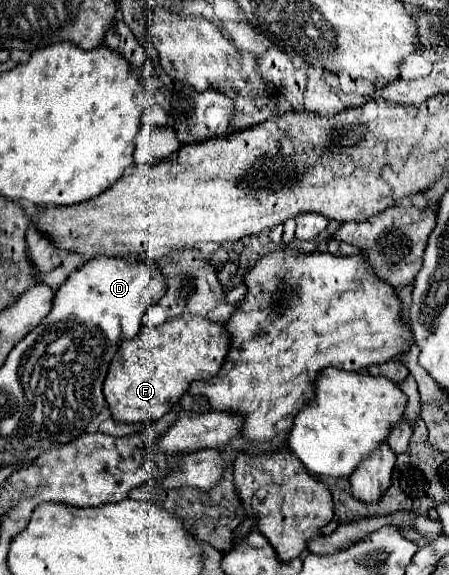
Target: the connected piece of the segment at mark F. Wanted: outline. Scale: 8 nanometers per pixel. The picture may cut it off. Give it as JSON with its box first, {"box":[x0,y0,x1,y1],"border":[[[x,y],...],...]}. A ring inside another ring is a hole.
{"box":[104,315,230,423],"border":[[[180,315],[158,327],[142,327],[134,339],[122,341],[104,379],[104,399],[118,423],[158,421],[176,407],[192,381],[214,377],[230,347],[222,325],[196,315]]]}

